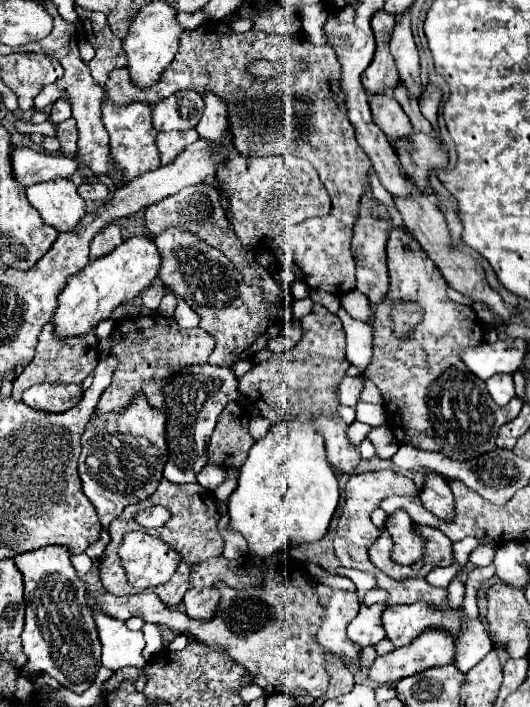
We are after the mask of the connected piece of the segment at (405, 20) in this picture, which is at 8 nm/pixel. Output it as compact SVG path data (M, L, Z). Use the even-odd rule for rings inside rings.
M406 11L398 17L400 19L396 21L392 37L390 37L390 51L396 59L400 79L406 83L408 91L418 97L422 91L420 61L418 61L418 49L416 49L412 29L410 29L410 11Z

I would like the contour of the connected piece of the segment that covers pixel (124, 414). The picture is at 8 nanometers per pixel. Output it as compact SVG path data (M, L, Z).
M134 395L132 403L120 413L104 413L88 423L82 435L82 453L78 457L78 473L84 495L92 501L102 527L108 527L122 509L138 503L156 491L162 469L168 459L164 439L166 417L150 407L146 397Z

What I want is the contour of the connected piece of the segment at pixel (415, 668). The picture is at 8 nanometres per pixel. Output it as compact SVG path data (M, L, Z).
M428 629L420 637L416 637L408 647L394 649L392 653L386 653L386 655L378 657L368 671L368 679L378 681L382 685L390 685L390 683L396 683L404 677L416 675L420 671L440 667L440 665L450 665L452 661L454 661L454 639L440 629Z

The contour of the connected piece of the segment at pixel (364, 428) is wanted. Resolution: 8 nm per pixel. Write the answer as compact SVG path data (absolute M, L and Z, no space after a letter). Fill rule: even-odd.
M354 421L354 423L348 427L348 439L350 439L350 443L352 443L354 447L358 447L358 445L362 443L362 439L368 437L370 431L372 431L370 425L360 423L360 421Z

